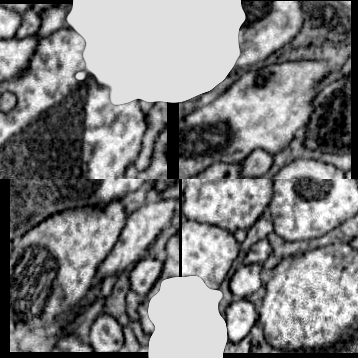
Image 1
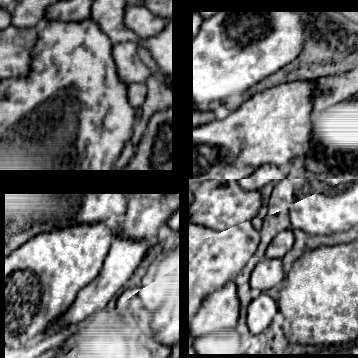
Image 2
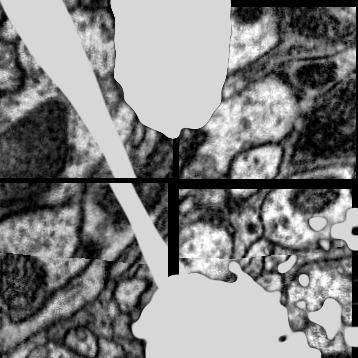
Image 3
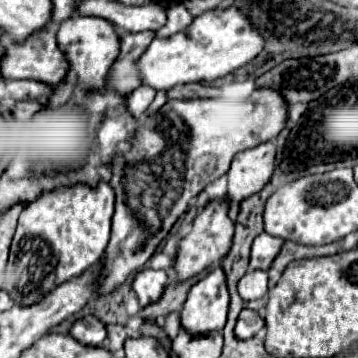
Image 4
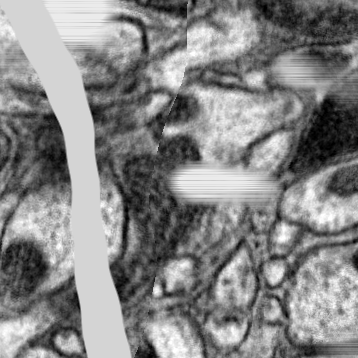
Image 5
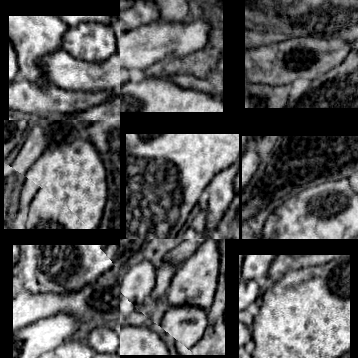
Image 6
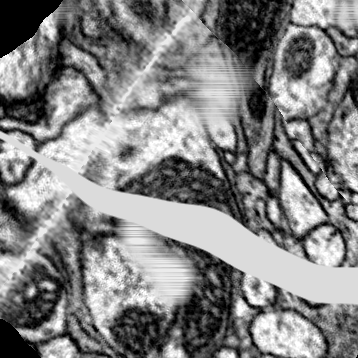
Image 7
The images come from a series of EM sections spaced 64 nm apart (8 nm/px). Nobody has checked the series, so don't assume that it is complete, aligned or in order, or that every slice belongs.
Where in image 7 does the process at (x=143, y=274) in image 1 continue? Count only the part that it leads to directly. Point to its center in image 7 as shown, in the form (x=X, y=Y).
(x=260, y=291)

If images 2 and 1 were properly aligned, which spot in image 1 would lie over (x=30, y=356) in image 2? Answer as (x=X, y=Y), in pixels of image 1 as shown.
(x=46, y=329)

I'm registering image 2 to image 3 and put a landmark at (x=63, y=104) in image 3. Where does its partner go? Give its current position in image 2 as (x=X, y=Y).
(x=76, y=95)

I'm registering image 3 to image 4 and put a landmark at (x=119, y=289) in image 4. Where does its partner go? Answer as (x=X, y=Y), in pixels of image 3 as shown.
(x=106, y=298)

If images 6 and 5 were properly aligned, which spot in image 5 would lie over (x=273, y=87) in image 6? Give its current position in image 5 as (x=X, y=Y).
(x=295, y=91)

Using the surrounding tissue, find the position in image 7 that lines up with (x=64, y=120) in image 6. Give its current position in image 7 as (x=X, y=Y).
(x=78, y=243)

